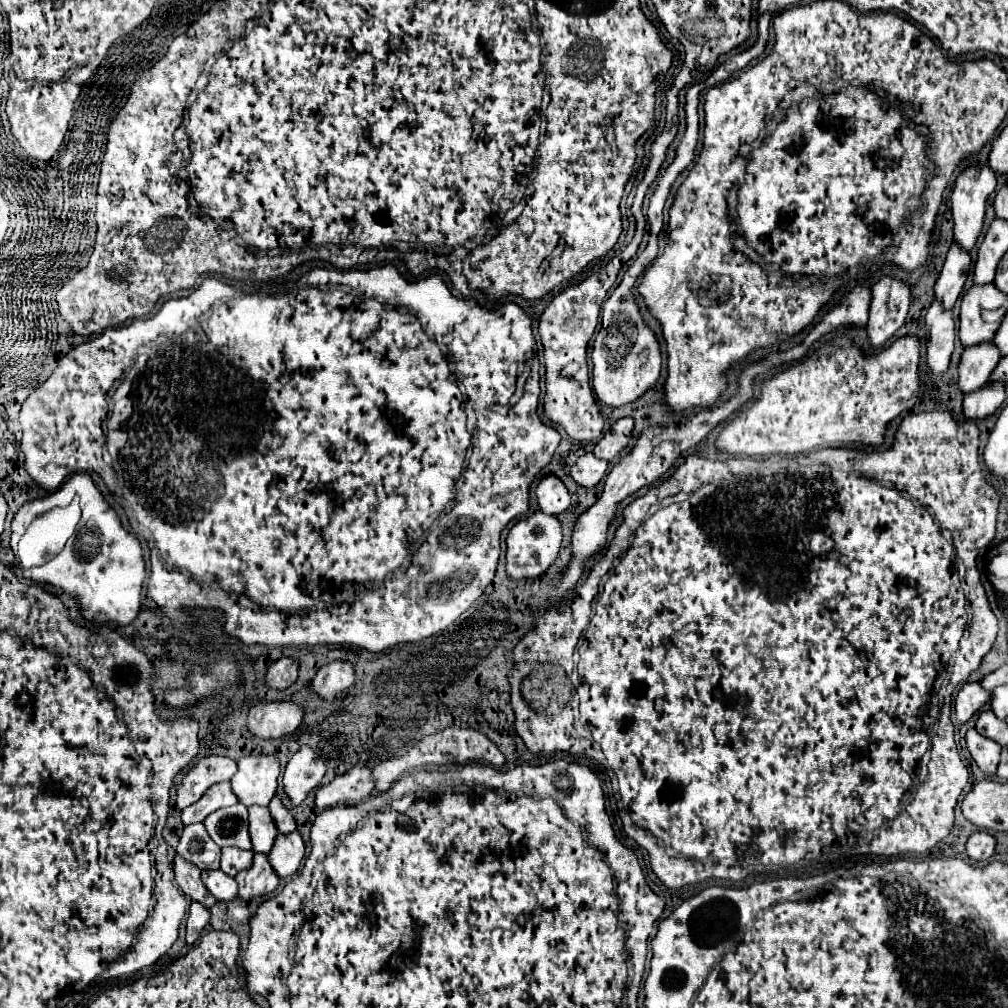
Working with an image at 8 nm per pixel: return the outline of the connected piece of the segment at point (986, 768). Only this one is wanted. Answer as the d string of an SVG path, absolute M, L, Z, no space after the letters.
M975 728L967 730L967 746L969 746L969 752L971 752L973 760L977 762L977 766L987 776L993 776L997 770L997 764L999 764L1001 746L997 742L991 742L991 738L979 734Z

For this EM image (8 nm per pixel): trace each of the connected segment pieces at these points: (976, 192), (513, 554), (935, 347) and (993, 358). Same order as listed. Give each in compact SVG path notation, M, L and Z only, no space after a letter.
M989 164L969 166L955 180L955 188L951 192L955 240L965 250L971 250L977 242L977 236L983 228L985 204L989 194L995 190L995 184L997 176Z
M541 510L533 512L531 516L521 518L507 534L507 574L513 580L521 578L535 578L543 574L557 558L561 548L561 524L555 516L543 514Z
M933 300L931 308L925 314L927 328L927 364L935 374L941 374L949 368L949 358L953 352L955 340L955 318L953 310L945 310L939 300Z
M981 342L979 346L967 346L959 362L959 388L967 394L987 384L1001 354L995 350L995 342Z

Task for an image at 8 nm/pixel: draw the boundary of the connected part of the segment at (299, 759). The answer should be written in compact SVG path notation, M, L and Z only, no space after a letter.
M301 746L299 752L287 762L283 774L283 786L291 802L299 806L307 798L307 794L315 786L319 786L323 774L325 774L323 760L319 760L319 756L309 746Z

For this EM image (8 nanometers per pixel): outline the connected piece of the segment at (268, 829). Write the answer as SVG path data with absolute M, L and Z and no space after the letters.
M249 806L247 810L249 810L249 834L253 840L253 852L269 854L273 840L279 834L275 830L271 812L265 806Z

